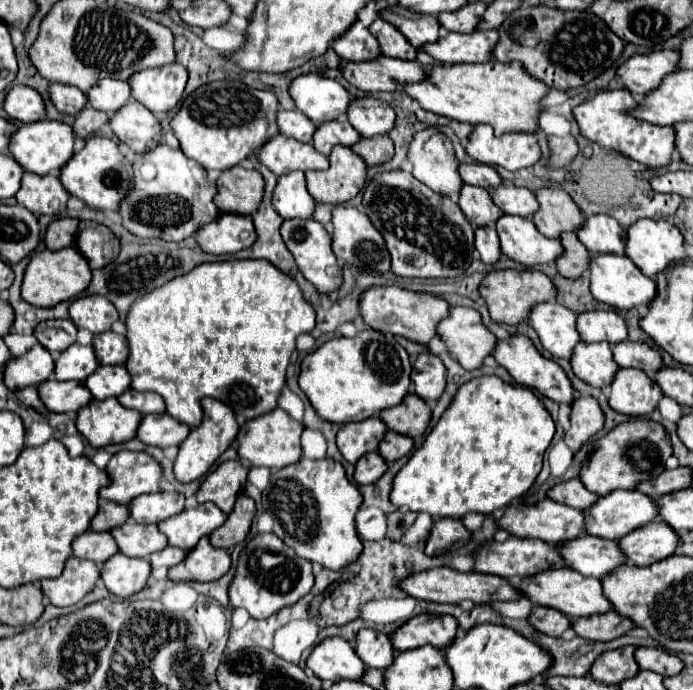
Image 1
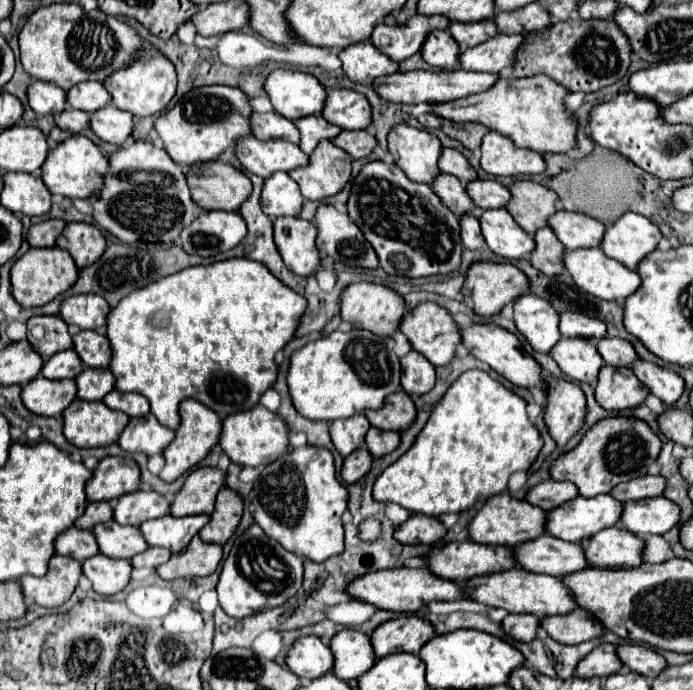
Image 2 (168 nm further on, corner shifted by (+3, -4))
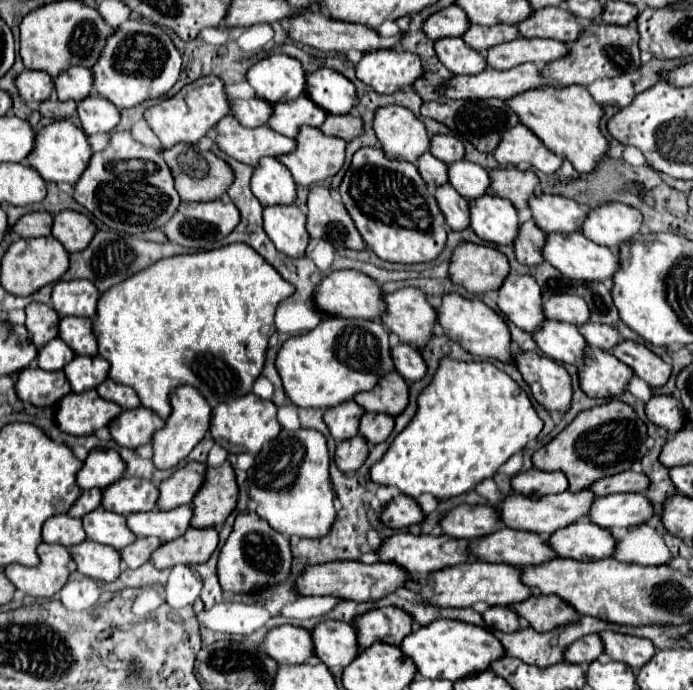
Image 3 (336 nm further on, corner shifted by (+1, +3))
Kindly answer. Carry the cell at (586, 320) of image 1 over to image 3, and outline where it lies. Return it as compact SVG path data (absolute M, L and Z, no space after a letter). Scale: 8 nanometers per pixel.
M572 294L550 296L544 302L544 312L546 312L548 320L568 322L574 326L582 326L590 320L590 310L588 310L586 302L578 296L572 296Z

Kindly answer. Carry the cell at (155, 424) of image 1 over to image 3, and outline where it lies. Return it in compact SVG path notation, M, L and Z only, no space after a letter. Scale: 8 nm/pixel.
M140 406L134 410L122 410L118 418L110 422L112 438L124 448L138 448L152 444L154 432L158 432L166 422L148 408Z

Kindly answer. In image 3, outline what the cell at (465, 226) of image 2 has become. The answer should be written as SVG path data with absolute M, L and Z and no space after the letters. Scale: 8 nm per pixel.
M450 184L438 188L434 196L446 216L446 224L452 230L470 228L470 204L466 202L466 198L462 198Z

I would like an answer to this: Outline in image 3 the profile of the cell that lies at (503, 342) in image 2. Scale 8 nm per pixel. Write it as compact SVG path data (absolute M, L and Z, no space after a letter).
M448 294L442 298L442 308L438 308L438 324L454 342L462 344L462 348L466 348L470 354L480 358L496 358L500 362L514 362L508 324L484 302L466 300L458 294Z

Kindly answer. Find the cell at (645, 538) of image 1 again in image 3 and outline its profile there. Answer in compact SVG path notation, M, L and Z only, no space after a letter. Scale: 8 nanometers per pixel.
M588 518L578 520L578 524L570 524L570 528L562 528L562 532L554 532L548 540L558 548L558 556L582 562L610 558L618 546L608 528L602 528Z

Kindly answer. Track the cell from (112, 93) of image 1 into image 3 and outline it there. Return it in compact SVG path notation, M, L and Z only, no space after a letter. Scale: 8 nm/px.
M70 68L70 72L62 72L54 80L54 90L58 100L74 100L80 102L92 94L94 74L90 68Z

